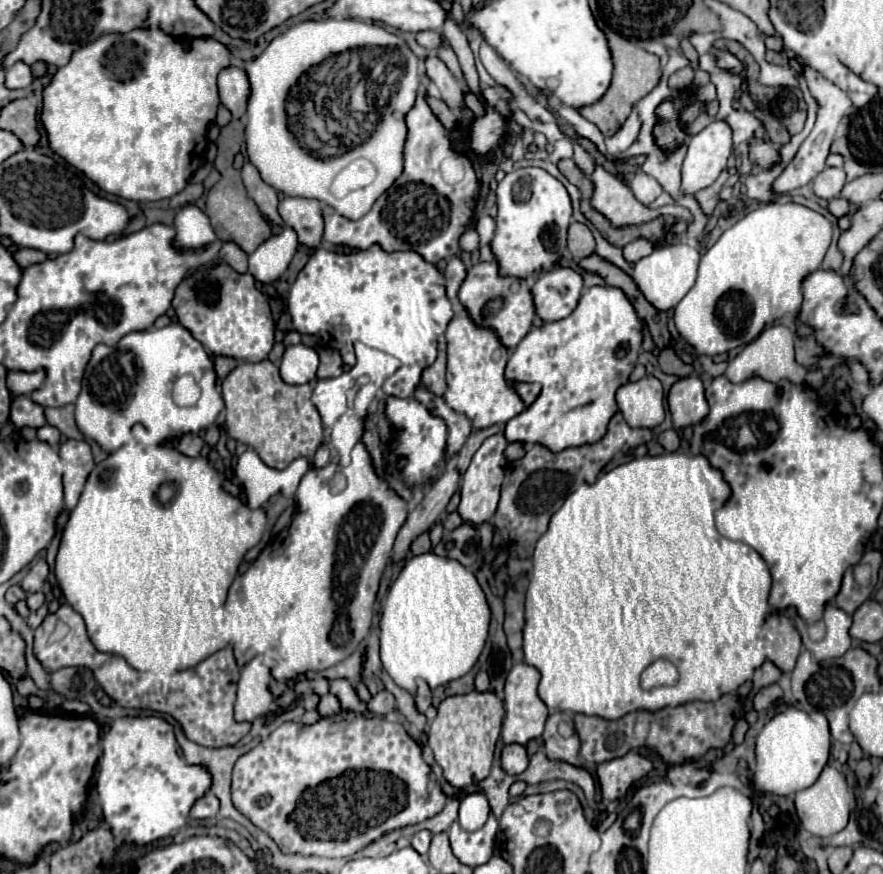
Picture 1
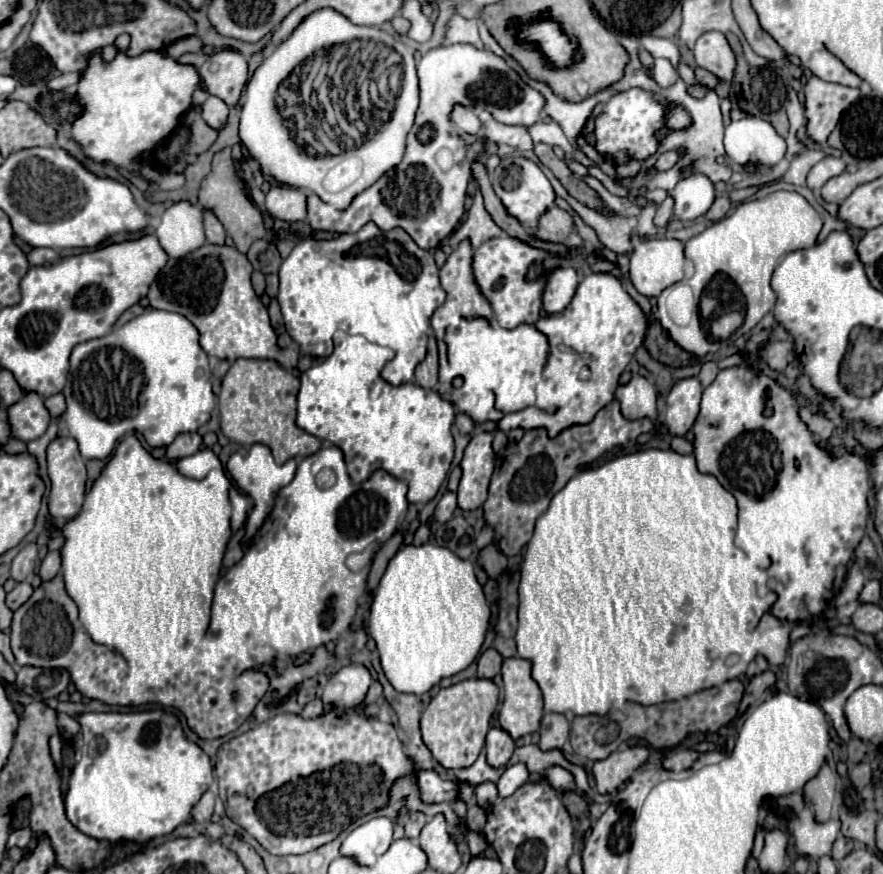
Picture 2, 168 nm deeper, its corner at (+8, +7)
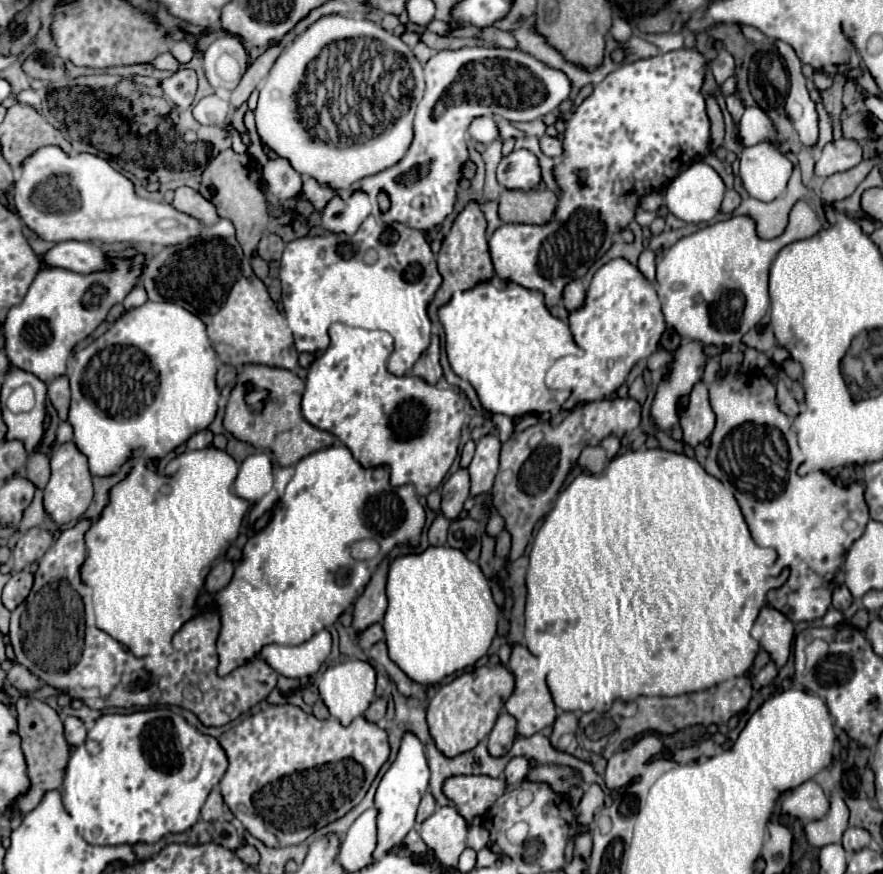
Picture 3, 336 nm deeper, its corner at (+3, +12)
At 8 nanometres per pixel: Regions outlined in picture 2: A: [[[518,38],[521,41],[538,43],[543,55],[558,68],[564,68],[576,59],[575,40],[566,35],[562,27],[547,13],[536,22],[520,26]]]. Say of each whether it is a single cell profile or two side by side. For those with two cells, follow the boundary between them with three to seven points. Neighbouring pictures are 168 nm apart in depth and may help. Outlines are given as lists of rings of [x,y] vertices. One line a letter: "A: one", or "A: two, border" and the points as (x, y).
A: one

